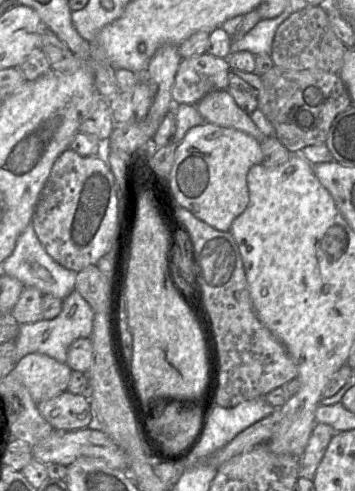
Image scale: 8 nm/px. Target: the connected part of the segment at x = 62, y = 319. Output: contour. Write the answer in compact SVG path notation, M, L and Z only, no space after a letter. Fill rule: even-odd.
M74 290L63 300L62 311L56 318L20 325L16 341L16 364L31 353L45 354L60 363L66 363L69 346L79 338L91 337L94 314L89 303Z

